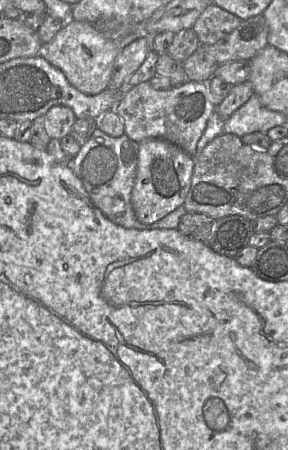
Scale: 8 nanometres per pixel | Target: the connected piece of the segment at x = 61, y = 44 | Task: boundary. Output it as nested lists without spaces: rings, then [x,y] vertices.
[[[70,19],[44,46],[39,55],[44,56],[50,64],[60,69],[77,90],[95,95],[109,87],[113,63],[119,52],[115,40],[107,37],[96,26]]]

